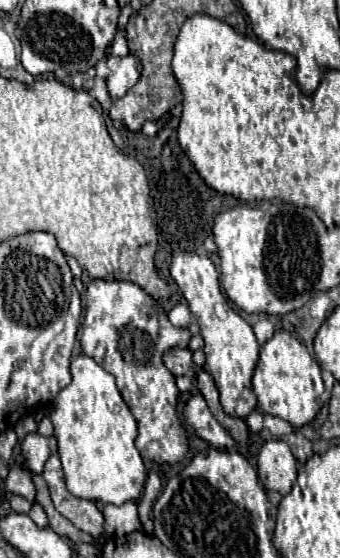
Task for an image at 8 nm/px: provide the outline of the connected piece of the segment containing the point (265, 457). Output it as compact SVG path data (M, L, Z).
M269 440L259 452L257 472L267 490L287 494L297 480L297 462L283 440Z

